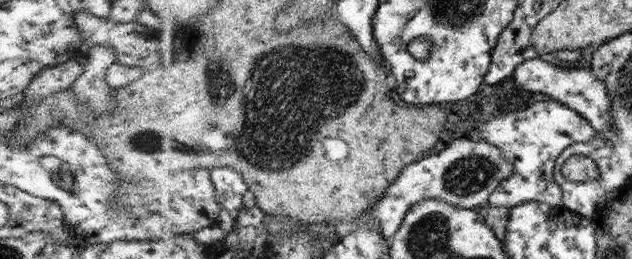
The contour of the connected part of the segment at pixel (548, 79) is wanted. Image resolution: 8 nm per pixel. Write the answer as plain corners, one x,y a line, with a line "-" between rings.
533,58
519,65
513,77
519,88
532,92
535,97
543,94
548,99
559,101
566,107
578,111
579,115
586,117
598,132
612,129
613,100
607,91
606,83
603,83
590,68
568,68
567,65
551,64
541,58

